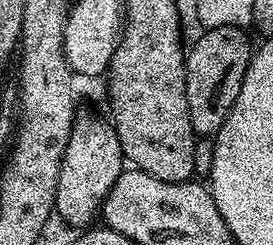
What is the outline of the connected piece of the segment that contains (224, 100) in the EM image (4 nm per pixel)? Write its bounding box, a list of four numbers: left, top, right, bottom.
[185,27,255,136]

